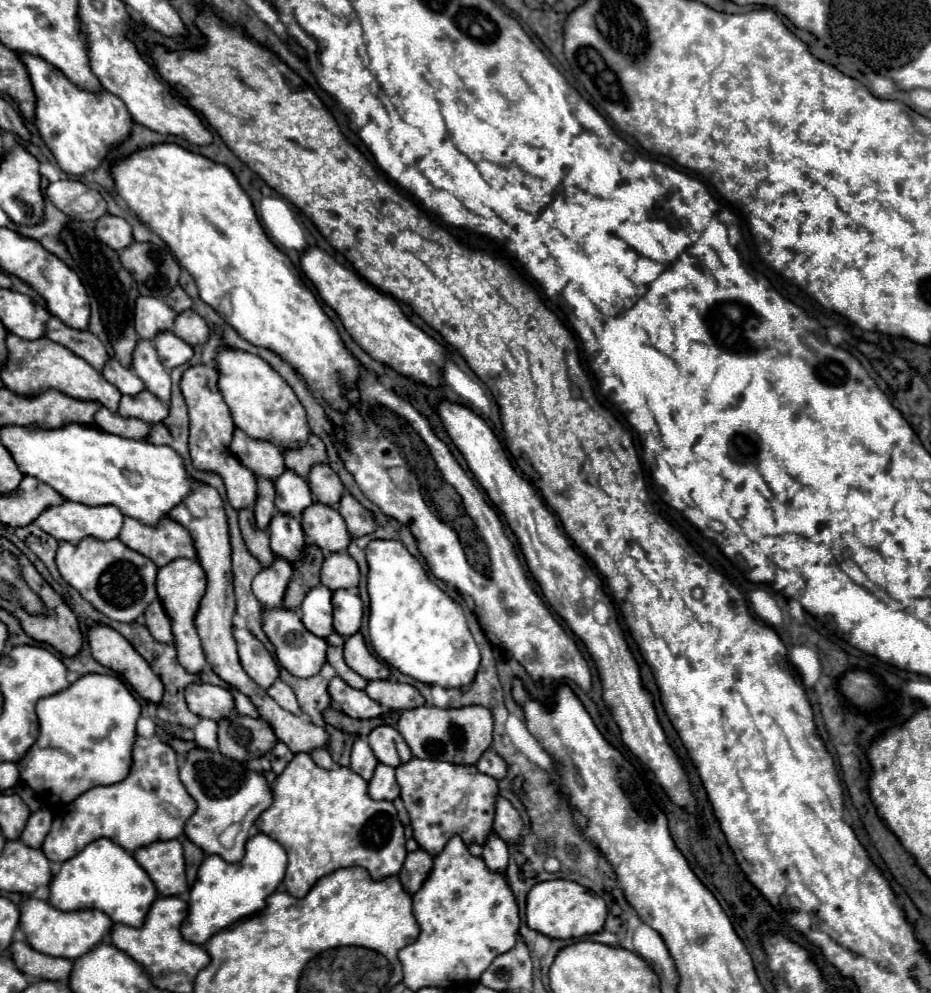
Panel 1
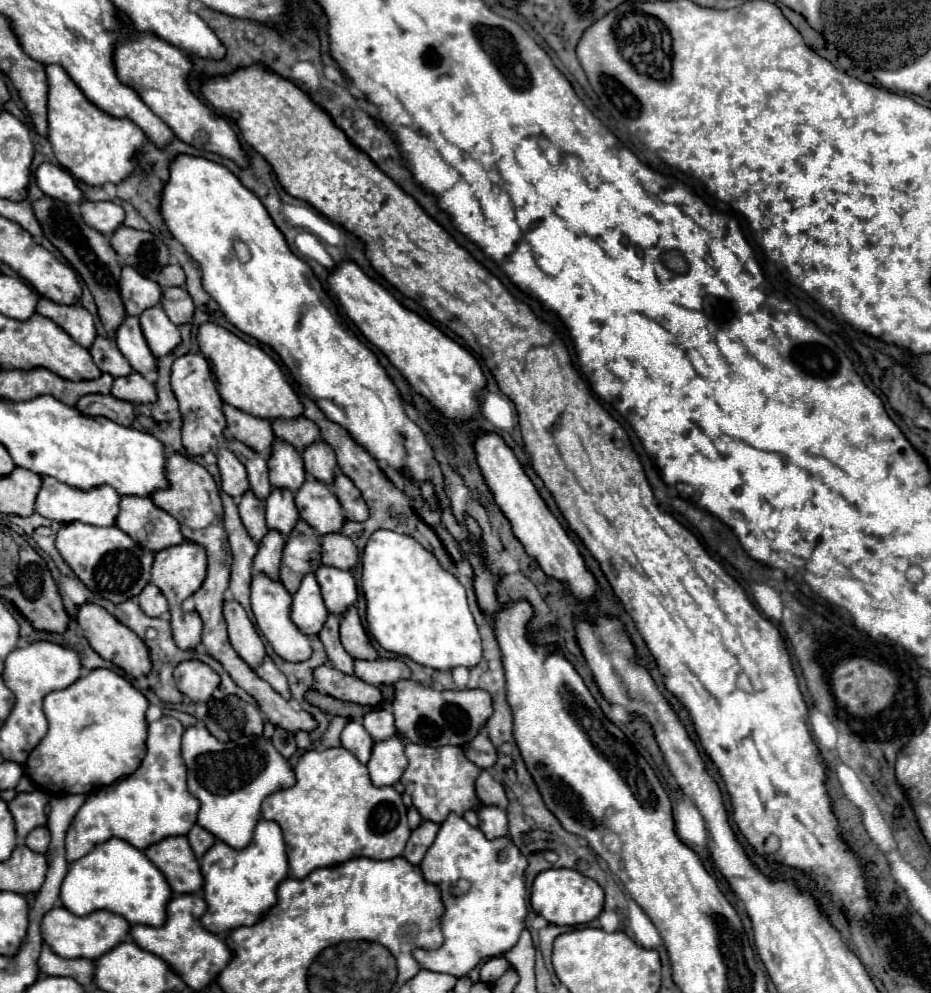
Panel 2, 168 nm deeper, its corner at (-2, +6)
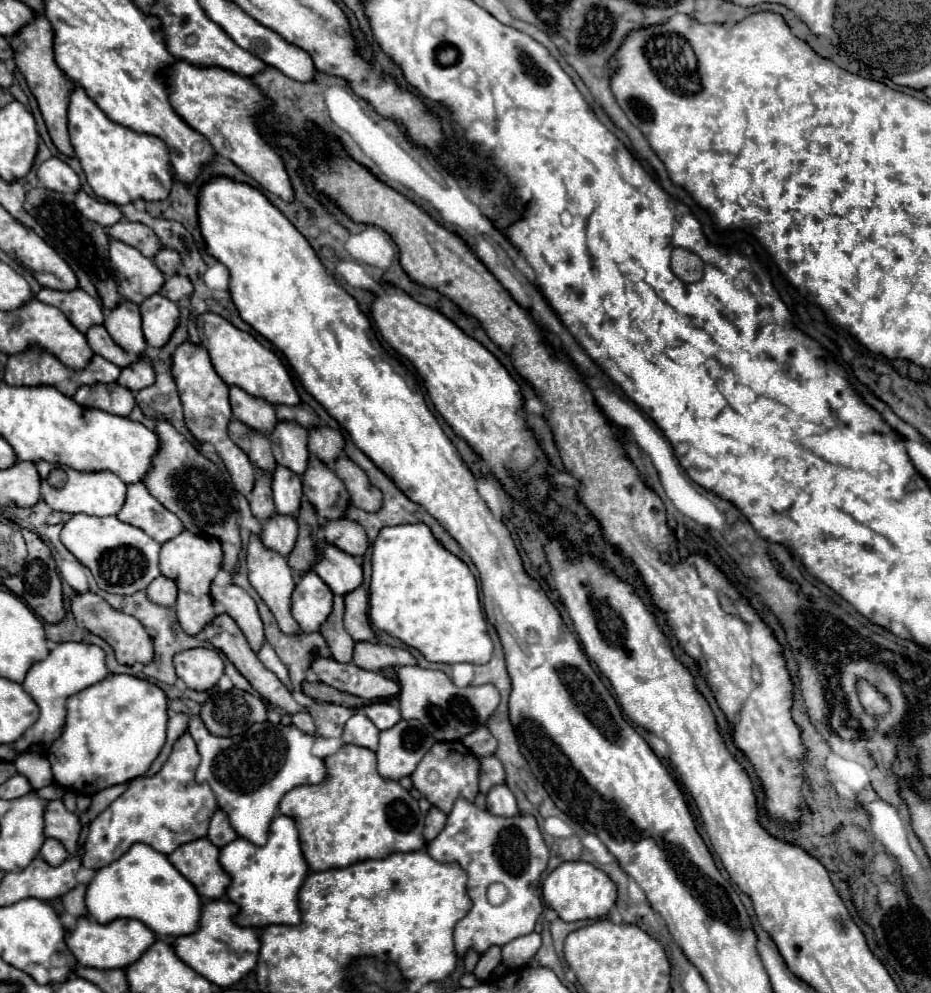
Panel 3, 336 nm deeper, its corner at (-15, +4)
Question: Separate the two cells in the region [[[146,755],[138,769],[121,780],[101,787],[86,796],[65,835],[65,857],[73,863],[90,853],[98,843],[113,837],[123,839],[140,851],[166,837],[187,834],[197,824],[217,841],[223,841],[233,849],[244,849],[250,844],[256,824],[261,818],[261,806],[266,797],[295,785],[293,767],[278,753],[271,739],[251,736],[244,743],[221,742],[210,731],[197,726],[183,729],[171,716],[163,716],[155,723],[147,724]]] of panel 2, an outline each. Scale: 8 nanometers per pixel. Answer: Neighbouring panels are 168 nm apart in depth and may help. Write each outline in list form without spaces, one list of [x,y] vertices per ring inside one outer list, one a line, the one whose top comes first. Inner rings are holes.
[[[163,716],[147,724],[146,755],[138,769],[121,780],[101,787],[86,796],[65,835],[65,857],[73,863],[90,853],[98,843],[113,837],[123,839],[140,851],[166,837],[187,834],[197,824],[200,801],[190,793],[187,768],[181,755],[182,724]]]
[[[194,726],[184,731],[181,755],[187,768],[188,789],[200,801],[197,825],[233,849],[250,844],[264,799],[296,783],[289,761],[264,736],[251,736],[244,743],[221,742],[208,729]]]

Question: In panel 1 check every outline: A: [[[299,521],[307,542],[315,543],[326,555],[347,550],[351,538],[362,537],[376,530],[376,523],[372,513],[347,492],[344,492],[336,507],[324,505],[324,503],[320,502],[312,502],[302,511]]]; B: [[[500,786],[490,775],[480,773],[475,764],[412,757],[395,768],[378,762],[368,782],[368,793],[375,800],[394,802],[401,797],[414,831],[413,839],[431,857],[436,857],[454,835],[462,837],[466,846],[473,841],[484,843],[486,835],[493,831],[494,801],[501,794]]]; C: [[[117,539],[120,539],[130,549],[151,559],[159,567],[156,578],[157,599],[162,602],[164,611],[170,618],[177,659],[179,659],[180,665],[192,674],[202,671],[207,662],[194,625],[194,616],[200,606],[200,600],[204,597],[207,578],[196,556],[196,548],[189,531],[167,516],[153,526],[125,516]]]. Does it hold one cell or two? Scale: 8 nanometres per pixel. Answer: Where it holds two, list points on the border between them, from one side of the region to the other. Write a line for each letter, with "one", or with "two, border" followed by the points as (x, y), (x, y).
A: two, border (336, 507), (345, 522), (351, 537)
B: two, border (395, 768), (394, 775), (399, 787), (399, 796)
C: two, border (196, 558), (181, 556), (173, 558), (159, 567)

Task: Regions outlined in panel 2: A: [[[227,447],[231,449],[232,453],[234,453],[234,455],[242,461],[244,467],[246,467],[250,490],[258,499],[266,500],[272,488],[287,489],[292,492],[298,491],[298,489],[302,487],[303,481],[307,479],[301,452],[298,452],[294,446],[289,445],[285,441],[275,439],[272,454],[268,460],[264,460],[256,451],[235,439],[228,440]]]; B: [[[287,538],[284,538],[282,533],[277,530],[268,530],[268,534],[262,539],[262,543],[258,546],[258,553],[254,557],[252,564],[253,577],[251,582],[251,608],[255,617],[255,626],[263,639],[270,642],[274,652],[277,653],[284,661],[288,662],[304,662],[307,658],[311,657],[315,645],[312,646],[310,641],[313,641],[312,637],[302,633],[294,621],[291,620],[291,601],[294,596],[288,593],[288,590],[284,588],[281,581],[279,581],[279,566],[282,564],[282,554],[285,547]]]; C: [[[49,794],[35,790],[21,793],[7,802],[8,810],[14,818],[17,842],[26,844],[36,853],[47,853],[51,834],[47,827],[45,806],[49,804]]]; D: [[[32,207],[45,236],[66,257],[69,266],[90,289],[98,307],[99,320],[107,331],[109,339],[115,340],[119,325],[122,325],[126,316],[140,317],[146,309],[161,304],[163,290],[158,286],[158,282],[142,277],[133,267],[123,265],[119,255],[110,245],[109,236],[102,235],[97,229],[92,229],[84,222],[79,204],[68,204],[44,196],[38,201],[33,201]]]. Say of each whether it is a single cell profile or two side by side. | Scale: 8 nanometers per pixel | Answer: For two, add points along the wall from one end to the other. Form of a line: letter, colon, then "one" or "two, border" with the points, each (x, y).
A: two, border (267, 460), (268, 480), (273, 487)
B: two, border (253, 574), (255, 572), (263, 572), (278, 581)
C: two, border (46, 825), (40, 824), (36, 826), (22, 840), (23, 843)
D: two, border (124, 265), (118, 280), (118, 291), (121, 294), (122, 304), (127, 315)

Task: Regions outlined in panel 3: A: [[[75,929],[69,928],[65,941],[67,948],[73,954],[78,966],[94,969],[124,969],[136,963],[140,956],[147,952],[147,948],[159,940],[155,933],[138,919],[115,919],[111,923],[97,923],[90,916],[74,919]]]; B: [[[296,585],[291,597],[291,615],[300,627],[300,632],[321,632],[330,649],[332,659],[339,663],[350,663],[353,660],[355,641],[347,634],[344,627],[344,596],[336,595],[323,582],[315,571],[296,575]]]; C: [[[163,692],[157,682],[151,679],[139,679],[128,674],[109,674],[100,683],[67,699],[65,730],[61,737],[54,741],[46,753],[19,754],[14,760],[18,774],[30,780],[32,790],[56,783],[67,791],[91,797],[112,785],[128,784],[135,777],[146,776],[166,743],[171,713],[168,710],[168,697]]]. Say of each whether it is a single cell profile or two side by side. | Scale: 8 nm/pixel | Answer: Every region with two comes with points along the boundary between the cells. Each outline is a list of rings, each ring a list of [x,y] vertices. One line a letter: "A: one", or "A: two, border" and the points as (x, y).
A: one
B: two, border (334, 596), (330, 613), (320, 625), (320, 631)
C: two, border (45, 753), (44, 755), (50, 762), (51, 777), (54, 782)

